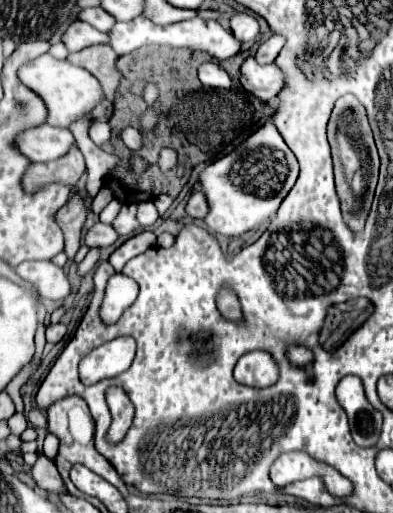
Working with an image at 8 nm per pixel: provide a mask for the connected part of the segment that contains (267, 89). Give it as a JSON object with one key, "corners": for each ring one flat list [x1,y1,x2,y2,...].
{"corners":[[248,57,242,65,240,83,248,93,256,95,264,103,276,105,280,91,286,89,286,73,274,63,260,65,254,57]]}

